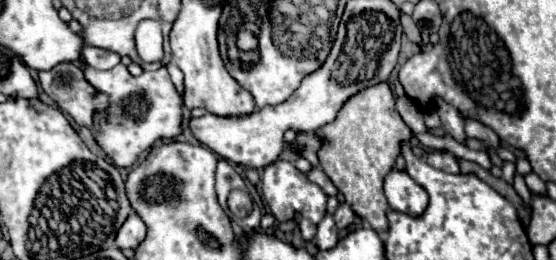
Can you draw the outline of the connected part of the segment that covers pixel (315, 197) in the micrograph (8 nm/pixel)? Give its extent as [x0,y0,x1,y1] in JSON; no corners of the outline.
[262,162,328,240]

